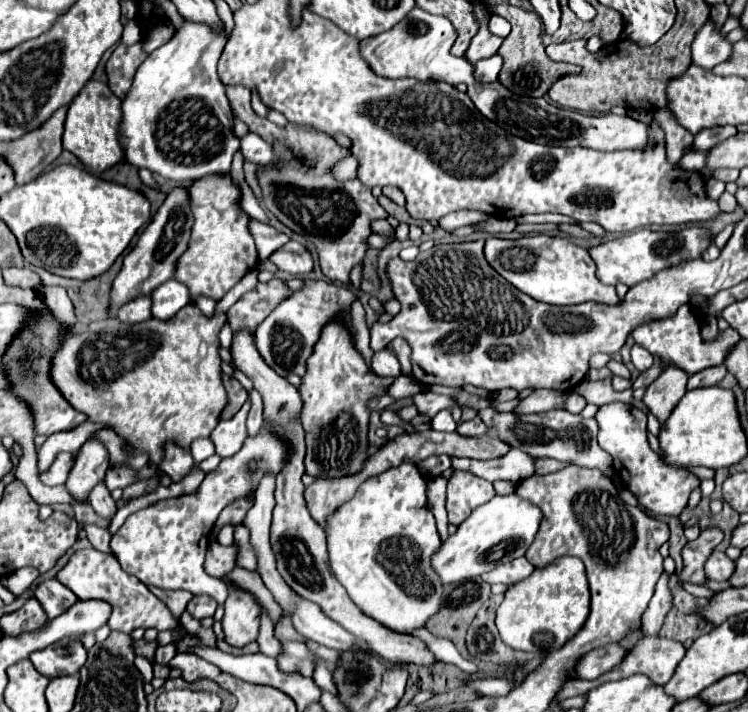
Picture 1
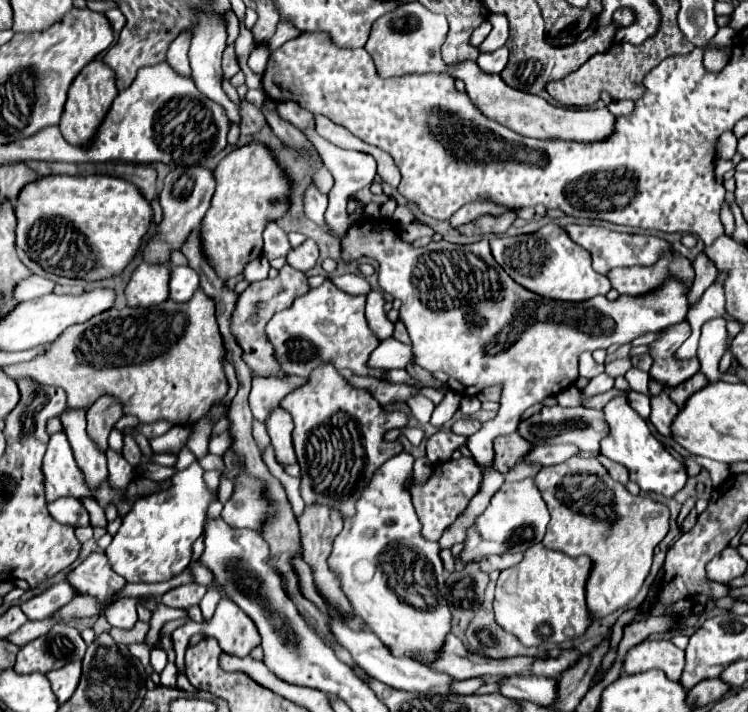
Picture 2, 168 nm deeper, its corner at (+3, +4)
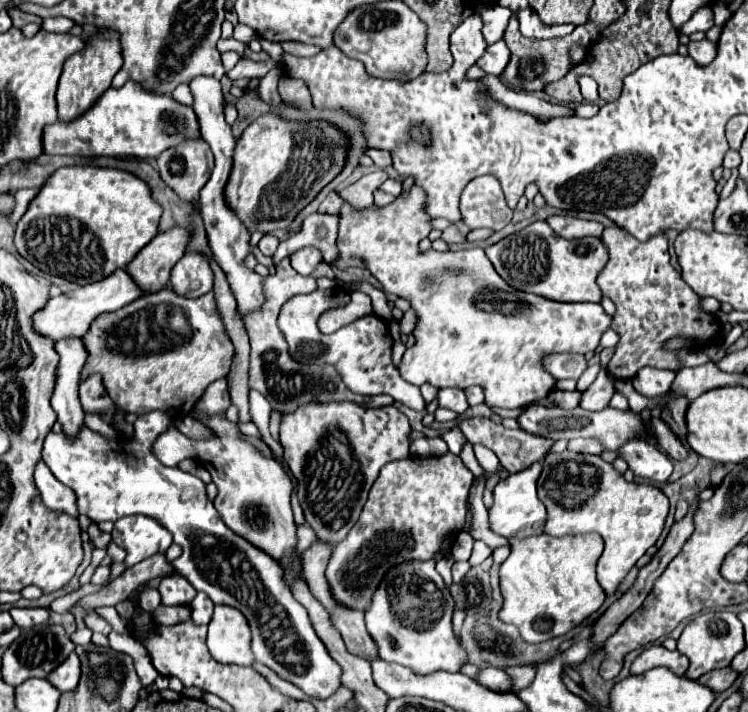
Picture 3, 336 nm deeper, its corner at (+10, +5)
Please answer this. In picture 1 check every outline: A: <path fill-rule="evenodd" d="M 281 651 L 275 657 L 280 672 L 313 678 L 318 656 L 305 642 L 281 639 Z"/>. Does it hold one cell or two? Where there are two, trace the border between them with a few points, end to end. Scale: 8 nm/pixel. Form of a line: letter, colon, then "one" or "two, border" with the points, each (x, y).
A: one

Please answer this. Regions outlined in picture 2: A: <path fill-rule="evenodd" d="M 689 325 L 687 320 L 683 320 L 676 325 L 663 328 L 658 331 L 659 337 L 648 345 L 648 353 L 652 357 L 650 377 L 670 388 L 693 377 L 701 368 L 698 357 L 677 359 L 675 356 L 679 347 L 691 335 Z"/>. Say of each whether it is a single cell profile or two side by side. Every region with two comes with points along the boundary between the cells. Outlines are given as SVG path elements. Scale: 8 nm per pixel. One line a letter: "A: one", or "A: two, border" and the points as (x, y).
A: one

